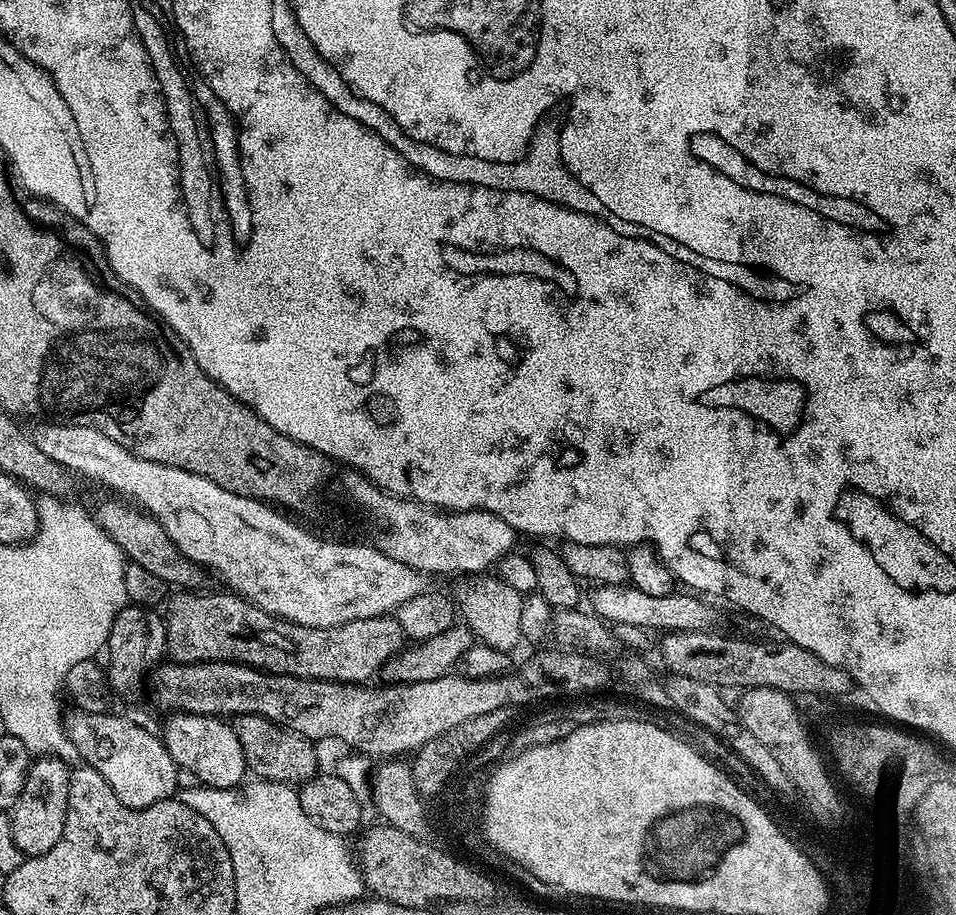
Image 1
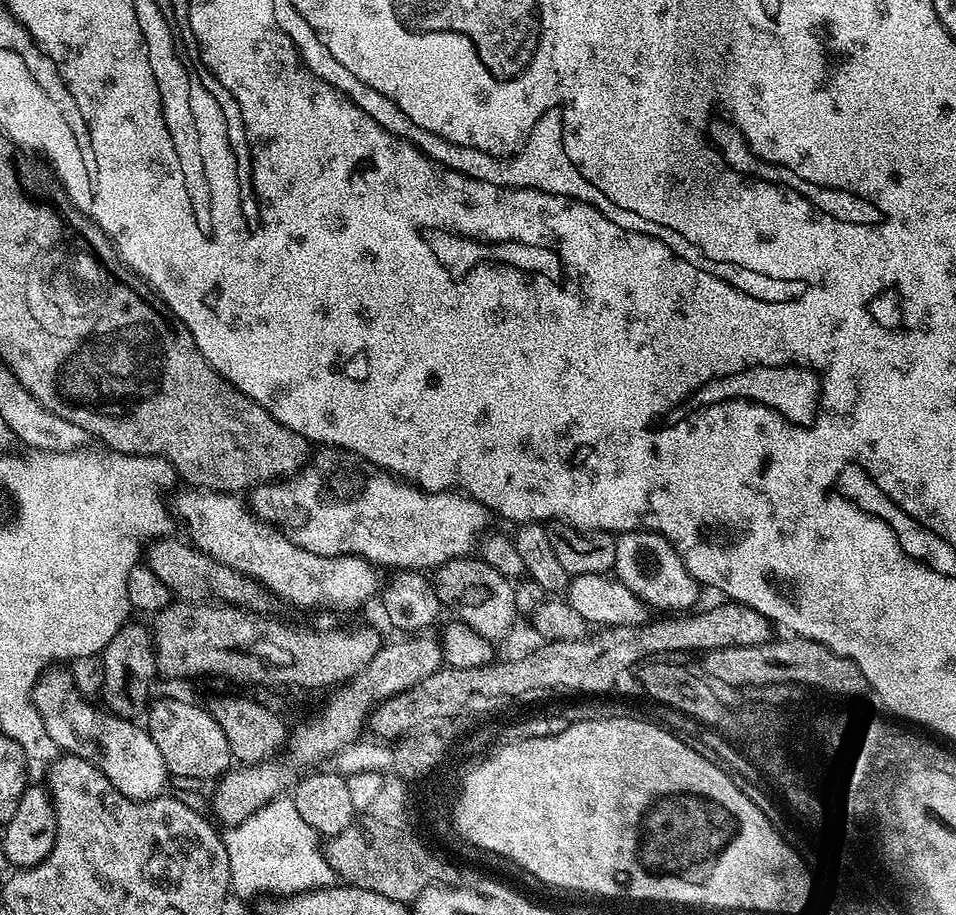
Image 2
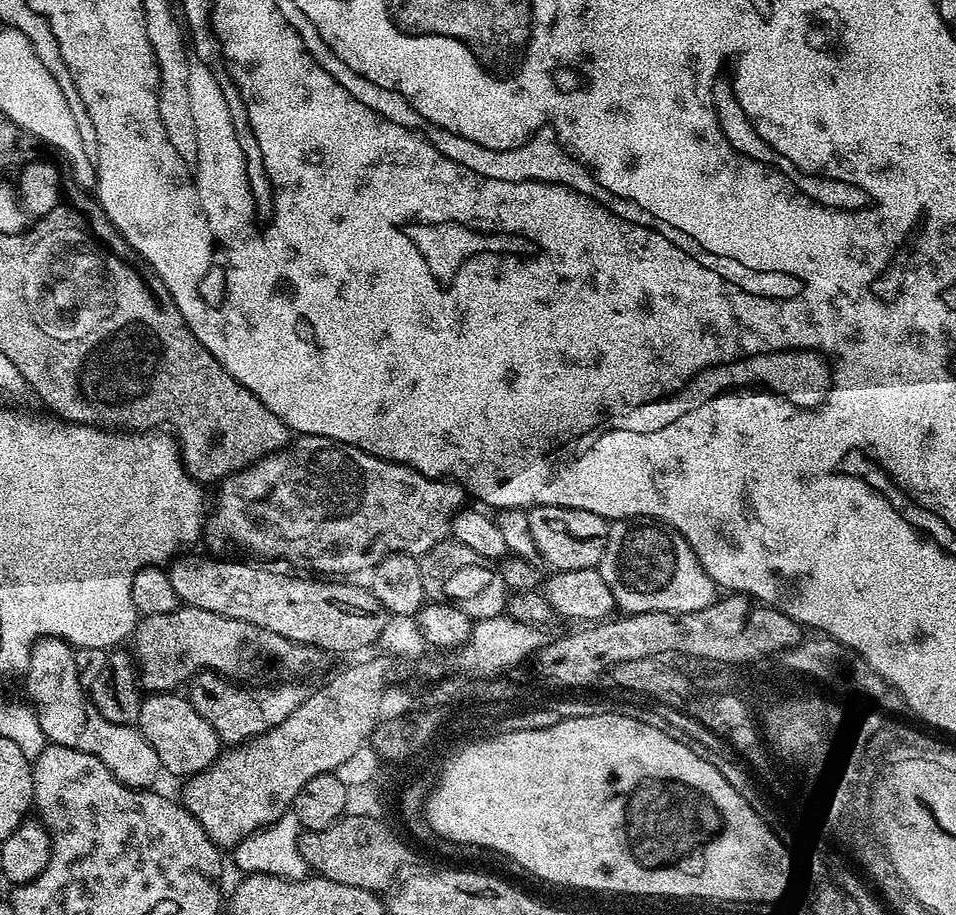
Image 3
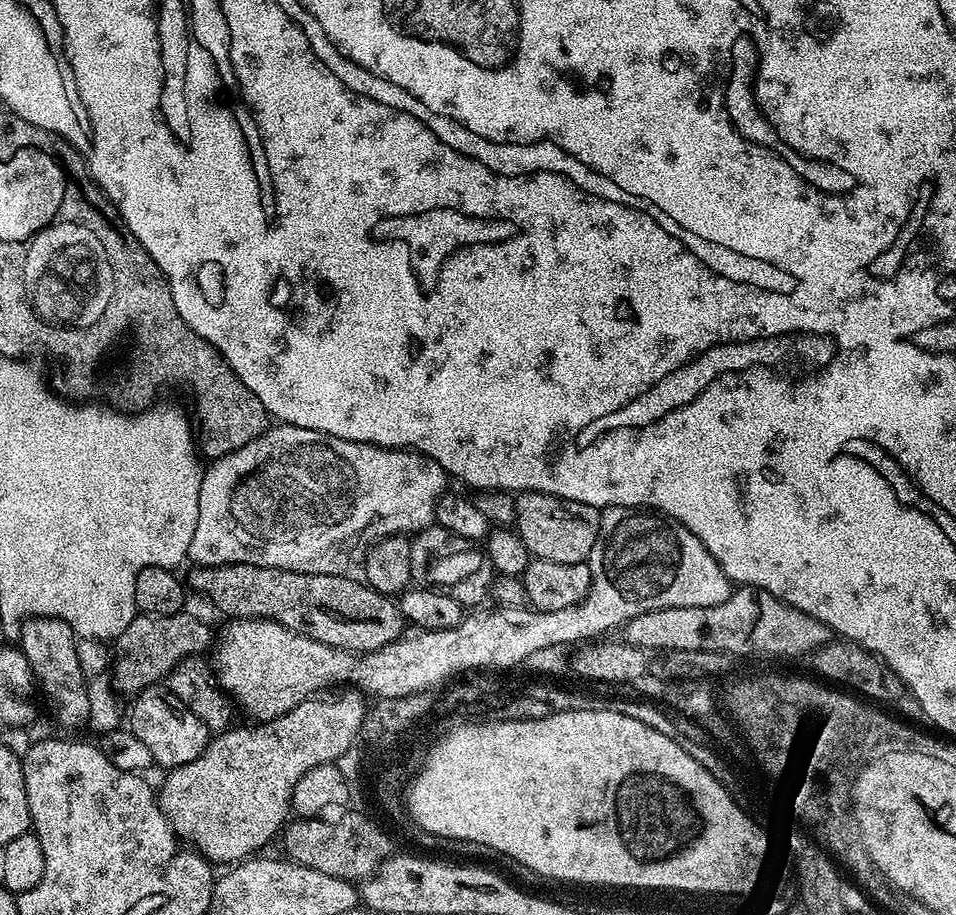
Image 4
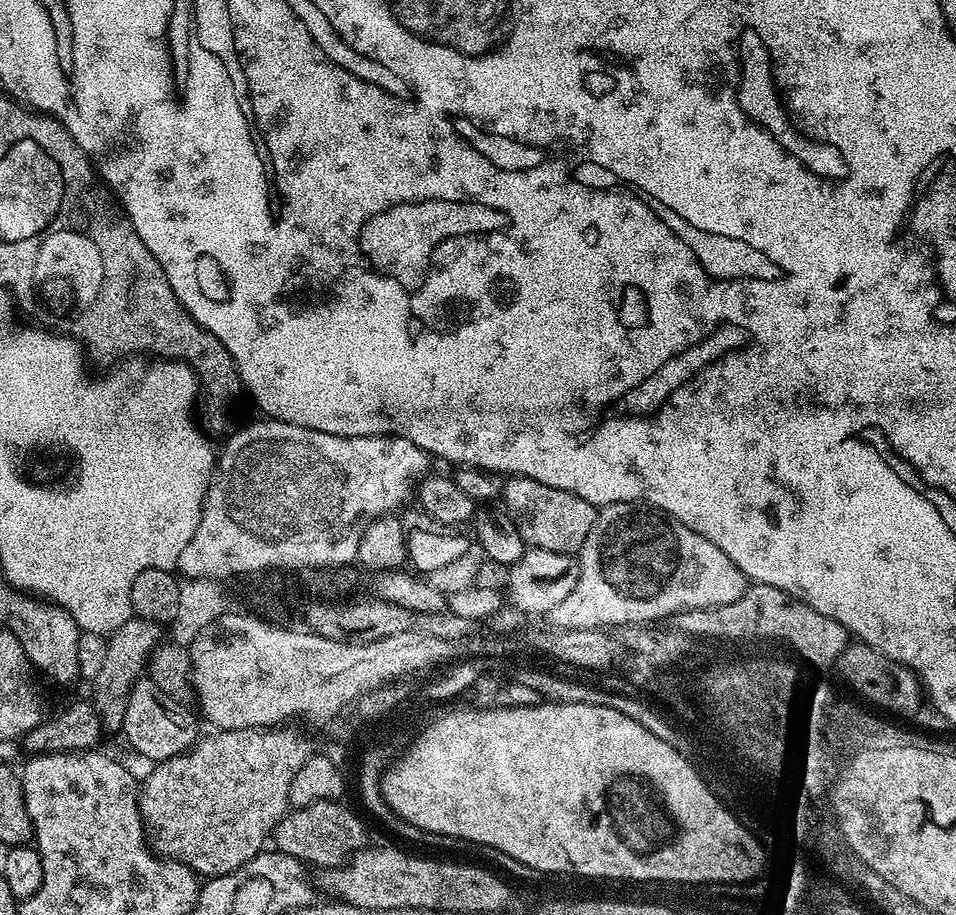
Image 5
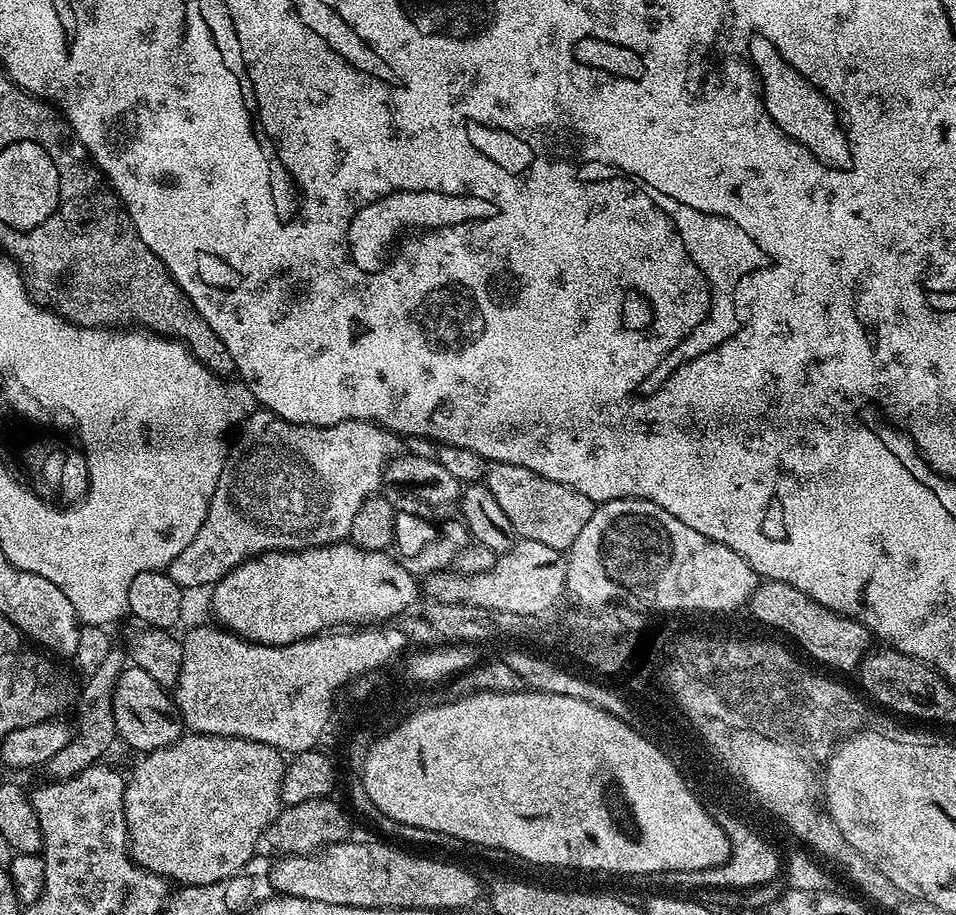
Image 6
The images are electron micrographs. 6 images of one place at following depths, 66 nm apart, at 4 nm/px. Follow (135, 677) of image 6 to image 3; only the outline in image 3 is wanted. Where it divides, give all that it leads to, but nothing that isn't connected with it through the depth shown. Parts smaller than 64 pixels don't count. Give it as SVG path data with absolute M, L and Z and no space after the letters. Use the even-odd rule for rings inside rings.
M171 691L145 695L140 702L135 727L139 728L146 742L154 746L154 754L158 754L158 762L165 773L187 778L210 767L220 755L222 745L214 726L210 726L210 722L206 722L183 695L176 695L180 694Z

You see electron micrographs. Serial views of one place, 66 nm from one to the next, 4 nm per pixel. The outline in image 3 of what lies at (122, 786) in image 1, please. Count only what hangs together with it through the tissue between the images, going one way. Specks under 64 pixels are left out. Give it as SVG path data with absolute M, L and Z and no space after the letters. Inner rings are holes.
M43 636L37 640L28 656L26 676L29 678L27 699L34 705L45 741L70 746L70 750L82 750L82 754L94 754L94 758L98 758L98 762L102 762L102 766L106 766L106 770L110 770L110 774L114 774L114 778L127 788L144 790L155 785L152 783L156 775L161 775L162 769L158 754L154 754L154 746L146 742L139 728L106 722L106 718L98 714L91 695L79 682L71 644L57 636Z

